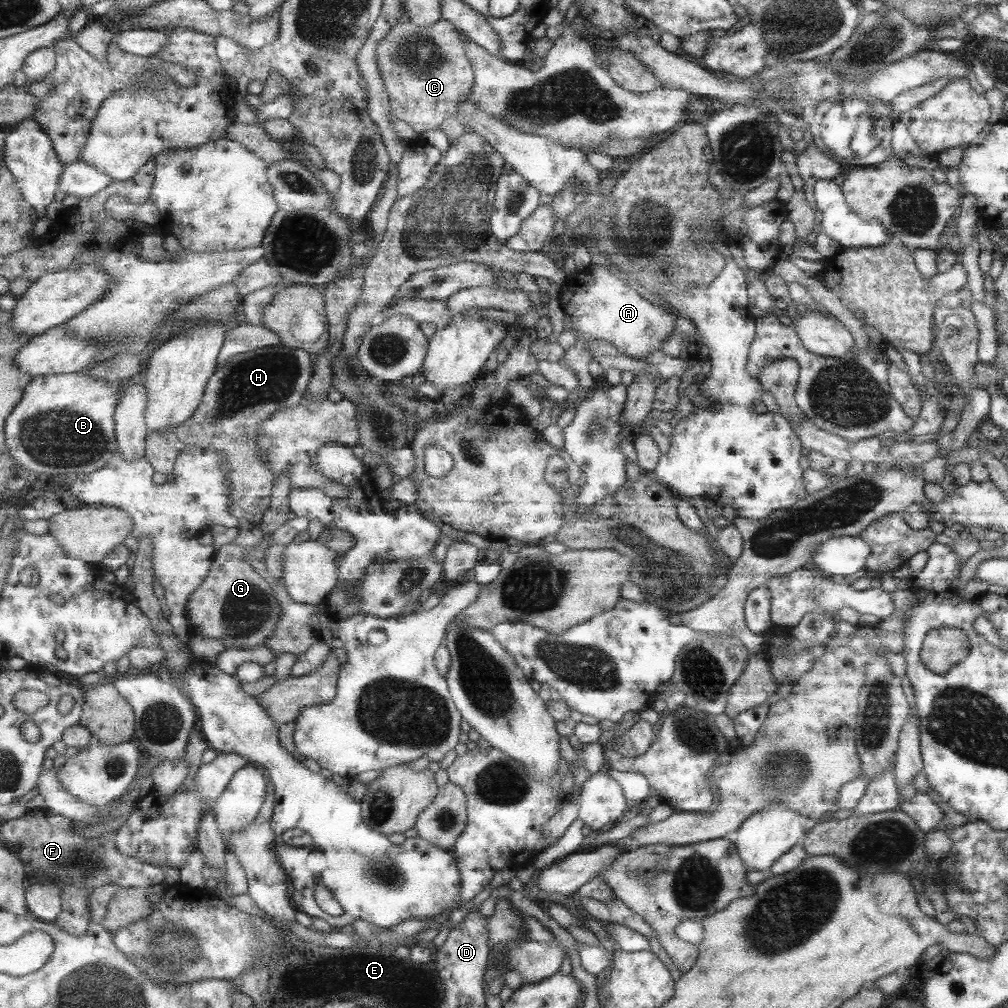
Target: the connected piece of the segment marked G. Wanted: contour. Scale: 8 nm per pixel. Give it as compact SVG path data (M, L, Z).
M225 544L214 554L212 571L203 584L190 596L188 610L190 632L193 637L205 637L225 641L231 649L254 649L266 643L273 634L281 616L274 585L252 563L251 546Z

